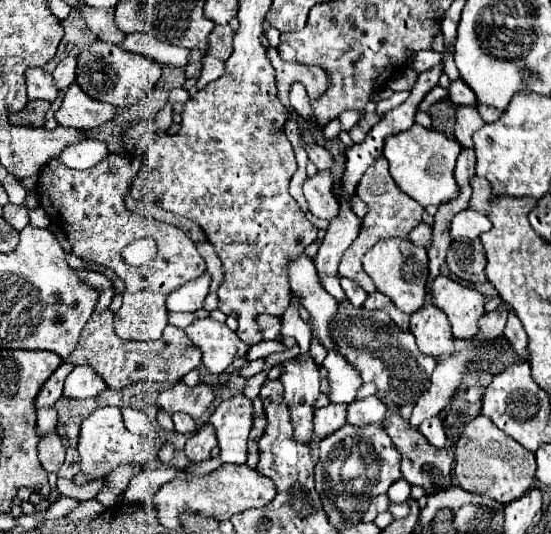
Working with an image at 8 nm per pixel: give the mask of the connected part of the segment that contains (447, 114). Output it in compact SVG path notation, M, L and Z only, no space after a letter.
M450 99L438 101L428 109L432 119L432 129L444 133L446 137L454 139L454 119L456 119L456 105Z

